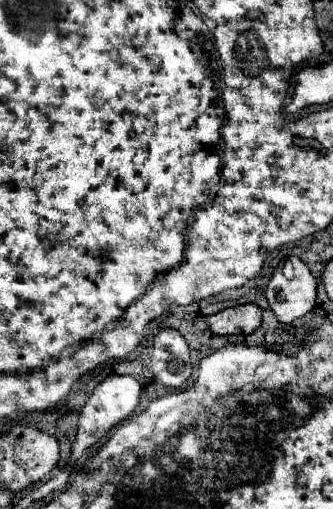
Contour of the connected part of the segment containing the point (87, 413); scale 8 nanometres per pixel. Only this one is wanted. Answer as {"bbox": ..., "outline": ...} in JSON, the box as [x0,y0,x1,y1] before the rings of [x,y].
{"bbox":[73,374,141,458],"outline":[[[111,374],[103,382],[99,382],[95,386],[93,394],[89,396],[87,404],[81,410],[77,440],[73,442],[73,456],[79,458],[87,448],[95,446],[101,438],[105,438],[113,426],[129,420],[137,412],[139,402],[141,402],[141,386],[139,386],[139,382],[133,376]]]}

